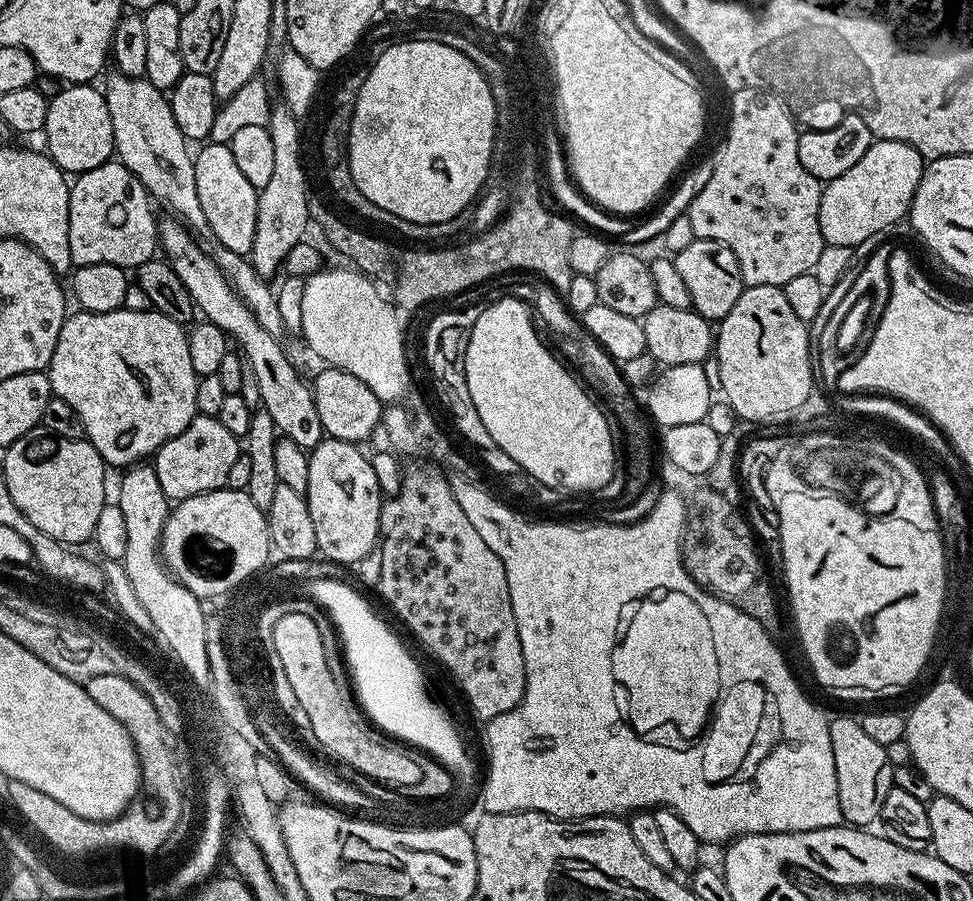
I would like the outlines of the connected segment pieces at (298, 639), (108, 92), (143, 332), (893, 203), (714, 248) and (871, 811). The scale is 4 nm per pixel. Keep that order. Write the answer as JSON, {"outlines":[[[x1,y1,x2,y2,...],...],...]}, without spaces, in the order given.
{"outlines":[[[296,613,280,618,274,626,274,650,278,650,278,659,286,669,287,680,302,705,302,711,310,717,310,730,314,730,314,738,318,738,321,749,333,761,341,760,372,780,385,780,388,786,418,782,421,774,412,756,407,751,399,752,396,748,380,744,381,737,371,736,369,725,363,719,352,716,350,704,345,703,343,691,337,689,334,676,326,666,326,652,314,618]],[[113,74,108,85,102,88,106,106,110,110,110,126,114,126,114,152,119,163,125,164,142,182,153,201,165,204,173,217,187,224,201,241,207,242,206,248,214,263,223,270,232,284,232,289,240,295,240,301,254,314,262,330,270,330,277,338,285,335,282,314,278,310,273,285,268,285,265,277,255,272,252,263,234,250,226,250,218,241,212,239,212,231,202,214,202,202,198,202,198,186,194,182,194,156,188,148,178,122,174,122,169,97,161,89,154,87,146,78]],[[126,307,109,312,76,310,64,321,46,371,53,397,74,406,74,414,82,418,86,439,98,450,105,465,113,464,119,470,155,457,156,451,170,438,182,434,198,414,198,377,190,362,188,332,185,325,155,310,139,312]],[[873,139,872,145,846,170,846,174,838,174,838,178,827,181,823,185,820,194,820,229,825,244,834,246,846,246,847,248,859,249,859,244,875,238,879,232,887,230,891,224,896,224,900,219,909,215,912,207,912,199,918,190,918,182,924,173,924,157,914,150,906,142,894,142,893,140]],[[692,238,675,253,674,259,678,274,690,290,692,311,706,317,709,322,724,320,726,314,734,310,734,302,738,302,746,287,734,250,730,250,730,246,722,246,722,242]],[[832,716,828,721,830,746,834,750,834,774,838,774,838,800,844,815,843,823,867,829,880,820,882,802,893,788,893,766,886,758,886,750,866,730,859,719,852,716]]]}

